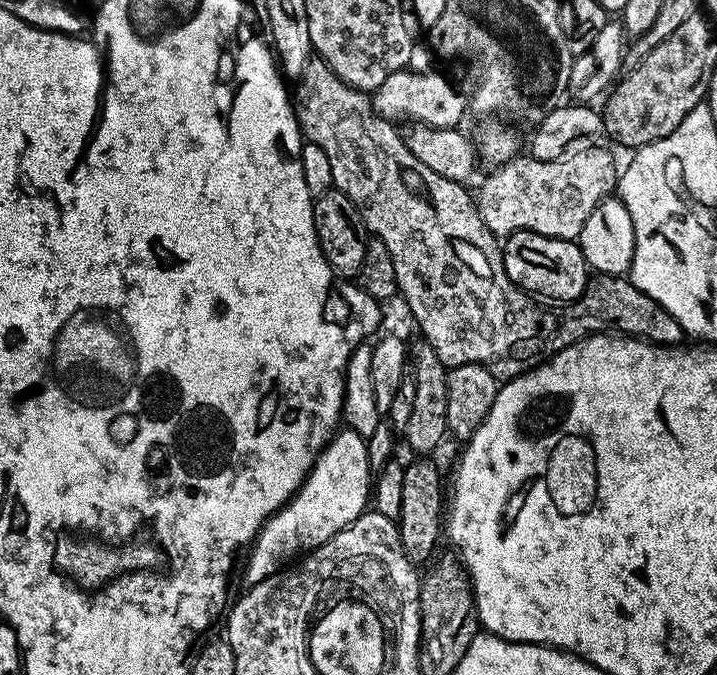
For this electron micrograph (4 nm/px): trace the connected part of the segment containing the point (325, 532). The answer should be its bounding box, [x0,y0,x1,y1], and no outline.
[245,427,370,585]

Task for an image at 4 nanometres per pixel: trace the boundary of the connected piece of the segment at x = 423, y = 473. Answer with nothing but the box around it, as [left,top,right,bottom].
[398,458,446,565]

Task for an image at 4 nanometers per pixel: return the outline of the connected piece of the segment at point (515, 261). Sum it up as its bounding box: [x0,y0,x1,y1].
[503,232,590,302]

